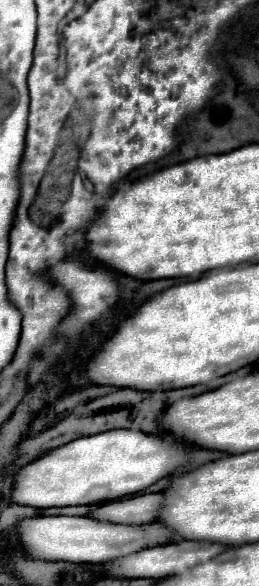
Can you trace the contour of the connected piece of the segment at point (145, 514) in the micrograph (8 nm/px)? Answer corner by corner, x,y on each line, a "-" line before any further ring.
142,494
124,500
114,500
96,506
88,516
96,520
108,520
112,524
148,524
154,520
160,500
160,494

